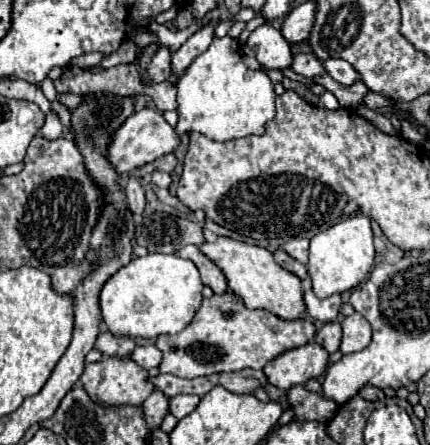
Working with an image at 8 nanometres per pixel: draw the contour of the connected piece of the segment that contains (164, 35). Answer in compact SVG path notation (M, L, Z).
M157 22L151 24L151 30L159 36L159 46L165 46L167 50L173 50L173 52L177 52L177 50L181 48L181 44L183 44L189 36L193 36L199 28L201 28L201 22L193 22L189 28L179 30L179 32L173 32L173 30L169 30L167 26L161 26L161 24L157 24Z

